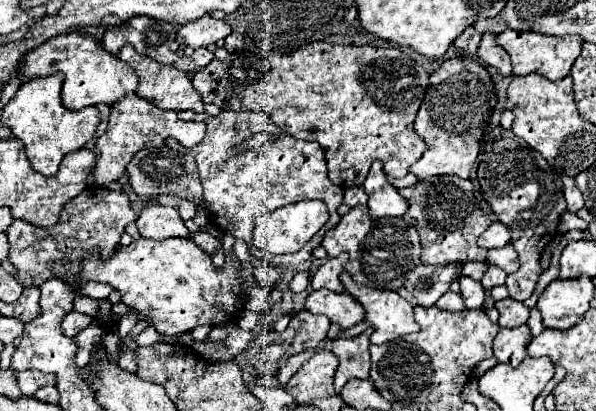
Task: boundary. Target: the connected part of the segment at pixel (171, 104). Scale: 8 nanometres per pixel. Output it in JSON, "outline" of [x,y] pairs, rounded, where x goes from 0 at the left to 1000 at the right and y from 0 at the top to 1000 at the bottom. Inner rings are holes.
{"outline":[[[206,112],[203,127],[196,131],[210,156],[216,156],[216,165],[233,185],[233,234],[237,238],[247,238],[247,243],[257,243],[267,263],[273,268],[294,268],[294,273],[304,273],[304,268],[327,268],[327,273],[341,273],[341,243],[334,234],[334,224],[324,214],[320,195],[314,190],[314,180],[307,170],[297,170],[290,161],[273,161],[253,141],[243,141],[243,136],[233,136],[227,127],[227,117],[220,112]]]}

